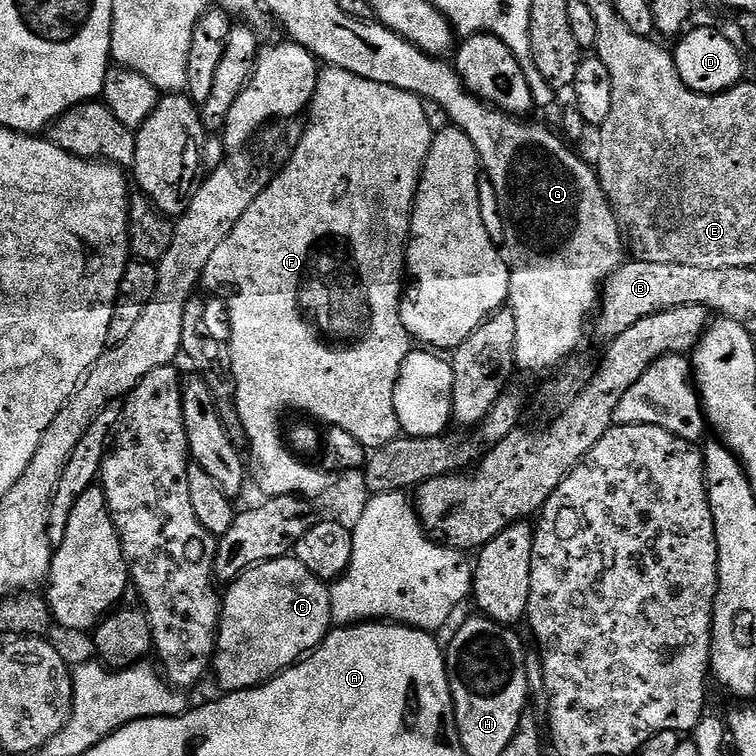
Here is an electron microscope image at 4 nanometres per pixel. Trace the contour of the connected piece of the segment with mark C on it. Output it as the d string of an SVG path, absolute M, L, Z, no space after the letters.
M291 555L255 564L227 585L220 606L216 655L211 671L225 693L259 688L292 667L322 643L333 627L332 607L325 581L318 579Z

